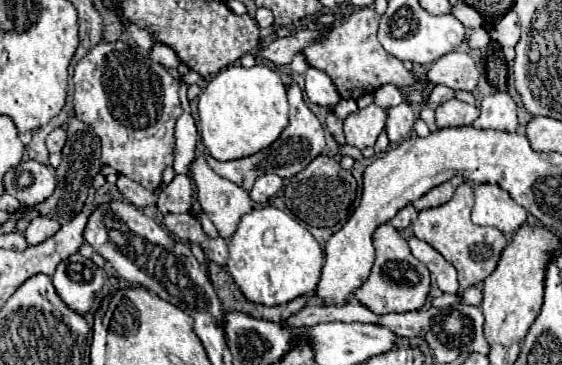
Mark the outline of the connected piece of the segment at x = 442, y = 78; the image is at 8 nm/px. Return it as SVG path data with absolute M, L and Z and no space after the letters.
M453 51L439 57L427 71L427 79L435 85L445 85L451 89L473 91L479 79L479 71L471 55L463 51Z

